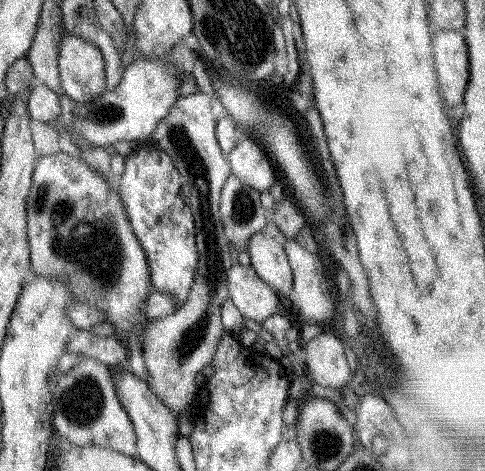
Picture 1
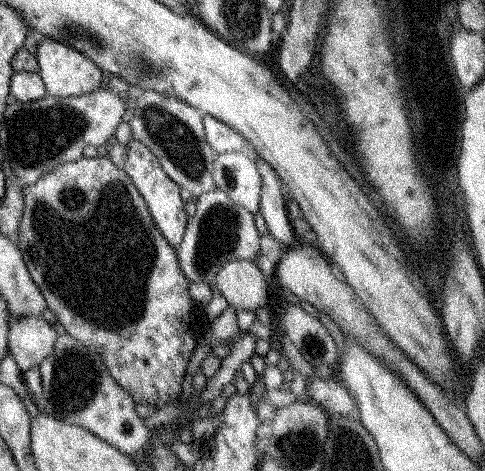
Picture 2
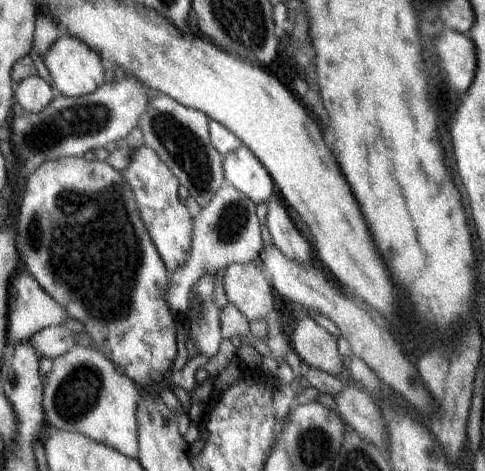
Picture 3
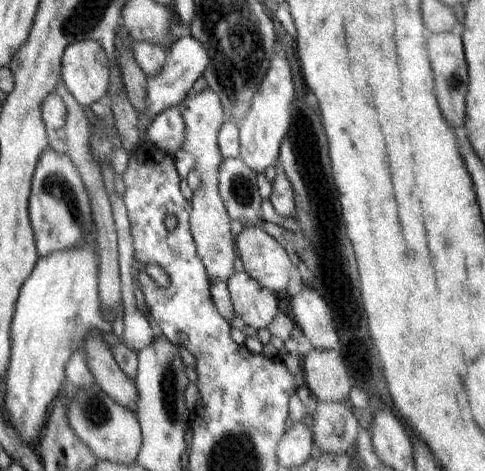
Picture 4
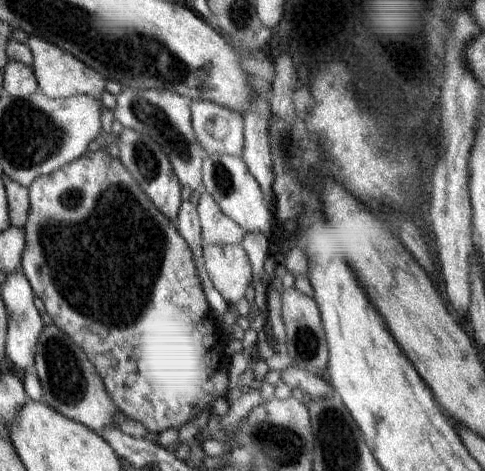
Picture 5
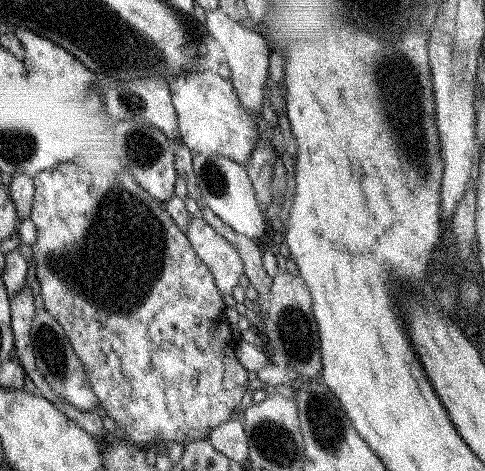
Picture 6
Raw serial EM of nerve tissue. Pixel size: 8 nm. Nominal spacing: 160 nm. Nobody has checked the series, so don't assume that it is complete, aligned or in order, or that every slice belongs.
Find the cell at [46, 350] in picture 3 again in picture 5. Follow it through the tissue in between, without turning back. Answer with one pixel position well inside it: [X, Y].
[25, 323]

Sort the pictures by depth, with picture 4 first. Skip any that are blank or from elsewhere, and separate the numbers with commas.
4, 1, 3, 2, 5, 6

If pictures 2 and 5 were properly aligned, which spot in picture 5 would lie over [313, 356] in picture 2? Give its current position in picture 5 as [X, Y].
[313, 356]

